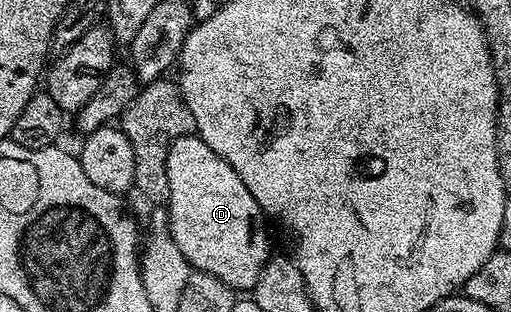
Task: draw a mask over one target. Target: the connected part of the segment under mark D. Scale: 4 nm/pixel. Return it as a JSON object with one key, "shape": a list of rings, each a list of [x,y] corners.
{"shape":[[[192,133],[173,141],[167,149],[167,172],[169,173],[169,197],[166,201],[168,229],[172,240],[185,257],[191,269],[204,271],[217,281],[229,285],[236,293],[250,292],[261,277],[268,259],[272,258],[271,239],[267,236],[268,220],[263,211],[253,201],[253,193],[245,189],[245,181],[233,173],[233,169],[198,134]]]}

